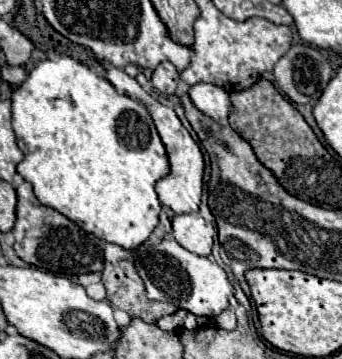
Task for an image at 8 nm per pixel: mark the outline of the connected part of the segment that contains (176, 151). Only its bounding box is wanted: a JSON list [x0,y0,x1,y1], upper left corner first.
[101,62,205,214]

